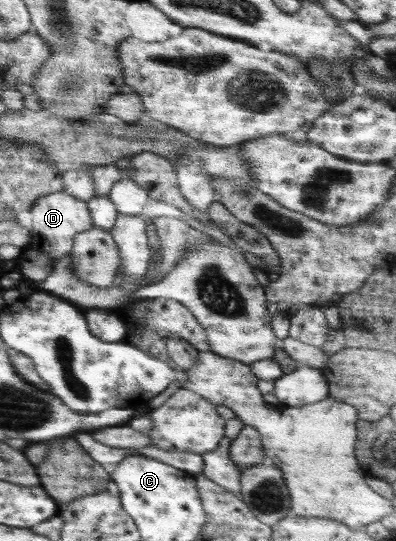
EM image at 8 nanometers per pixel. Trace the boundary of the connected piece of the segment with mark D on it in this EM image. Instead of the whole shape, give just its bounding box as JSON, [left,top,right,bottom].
[29,191,93,259]

